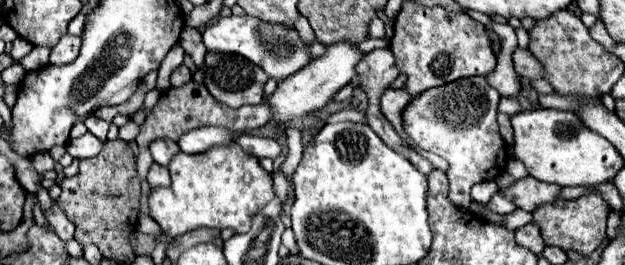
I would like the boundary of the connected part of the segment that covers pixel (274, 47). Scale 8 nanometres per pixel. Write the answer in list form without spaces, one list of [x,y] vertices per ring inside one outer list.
[[[227,16],[221,18],[217,26],[211,26],[203,32],[203,42],[207,50],[215,52],[233,52],[241,54],[253,64],[261,66],[265,74],[273,80],[283,80],[285,76],[291,76],[305,68],[311,62],[309,44],[301,40],[295,28],[285,28],[283,24],[269,24],[265,20],[257,20],[255,16]]]

